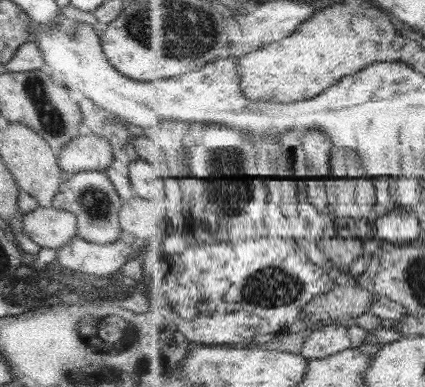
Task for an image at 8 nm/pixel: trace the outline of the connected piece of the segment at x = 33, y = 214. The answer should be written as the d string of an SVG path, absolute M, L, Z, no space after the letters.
M35 207L22 216L23 234L40 248L57 250L76 235L74 214L51 207Z

